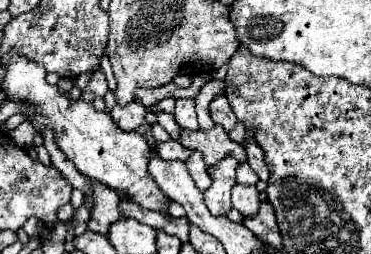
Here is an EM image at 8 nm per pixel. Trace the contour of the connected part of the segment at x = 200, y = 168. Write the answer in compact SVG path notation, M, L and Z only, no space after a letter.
M193 152L191 158L189 158L185 164L187 164L187 170L189 170L189 174L191 174L195 186L205 192L207 186L209 186L209 182L211 182L211 176L207 174L207 168L205 168L205 162L203 162L201 154Z

